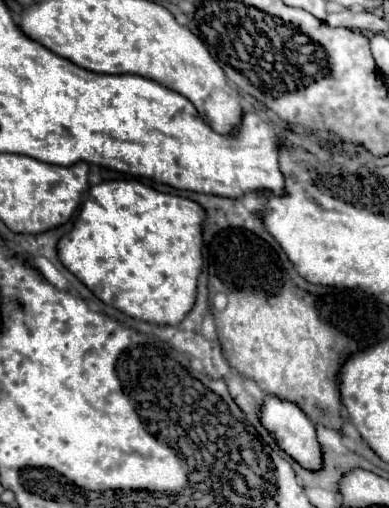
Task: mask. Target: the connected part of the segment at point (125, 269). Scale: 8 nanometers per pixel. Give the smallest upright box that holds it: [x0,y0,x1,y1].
[57,179,205,325]

